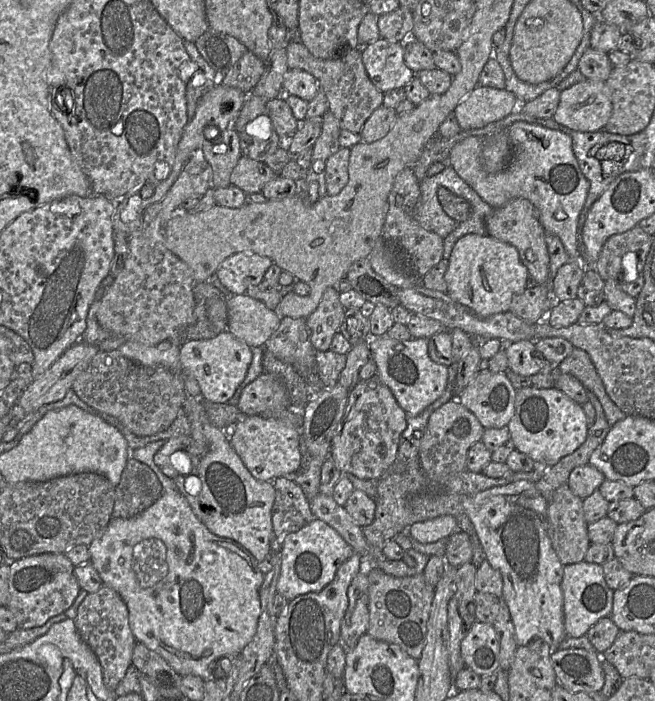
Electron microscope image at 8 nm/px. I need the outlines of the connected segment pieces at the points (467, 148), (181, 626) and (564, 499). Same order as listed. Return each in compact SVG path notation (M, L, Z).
M515 122L507 130L511 141L512 157L507 167L498 173L488 173L482 165L484 137L469 136L457 142L450 150L449 165L468 183L492 208L499 208L512 199L525 198L536 208L546 232L556 235L562 242L570 260L580 258L578 222L584 207L590 182L583 175L573 152L572 138L561 131L548 129L527 122Z
M166 490L150 507L132 518L111 518L106 529L89 545L90 563L106 585L114 589L128 608L129 625L137 642L162 656L166 662L181 676L196 675L206 681L210 678L210 664L224 656L239 656L253 639L261 614L260 588L264 575L258 561L239 543L214 535L198 519L191 506L177 490Z
M568 483L560 486L548 503L547 532L552 547L563 565L584 561L591 545L587 531L588 523L584 518L583 499L575 495Z

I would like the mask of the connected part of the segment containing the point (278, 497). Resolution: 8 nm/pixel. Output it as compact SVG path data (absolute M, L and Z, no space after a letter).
M279 477L272 481L275 500L272 507L274 538L282 542L293 532L300 530L313 520L310 503L301 487L290 477Z

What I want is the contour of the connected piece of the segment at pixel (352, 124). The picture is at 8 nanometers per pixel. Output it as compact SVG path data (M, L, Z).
M290 39L286 45L289 69L299 69L312 74L325 92L328 109L335 116L339 128L359 133L366 120L383 104L384 93L369 78L361 55L361 48L348 48L331 59L313 56L299 39Z

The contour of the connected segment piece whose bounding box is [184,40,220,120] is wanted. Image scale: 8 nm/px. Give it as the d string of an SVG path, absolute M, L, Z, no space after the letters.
M184 40L184 47L191 61L196 65L196 71L186 84L187 115L191 120L201 97L220 80L218 80L219 74L206 62L194 43Z

